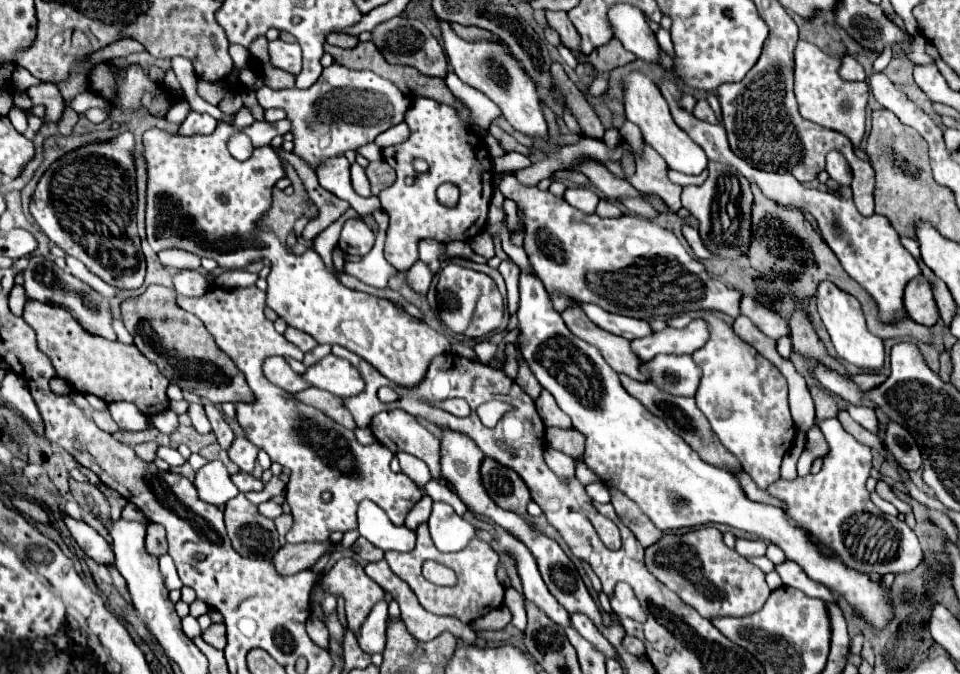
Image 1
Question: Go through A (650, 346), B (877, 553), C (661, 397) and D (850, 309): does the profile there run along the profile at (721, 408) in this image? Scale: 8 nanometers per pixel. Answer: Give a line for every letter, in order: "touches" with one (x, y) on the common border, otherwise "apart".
A: touches (707, 338)
B: touches (773, 482)
C: touches (715, 433)
D: apart

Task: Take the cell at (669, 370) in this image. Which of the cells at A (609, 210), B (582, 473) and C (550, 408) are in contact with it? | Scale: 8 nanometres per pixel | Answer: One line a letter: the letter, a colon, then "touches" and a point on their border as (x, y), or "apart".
A: apart
B: apart
C: apart

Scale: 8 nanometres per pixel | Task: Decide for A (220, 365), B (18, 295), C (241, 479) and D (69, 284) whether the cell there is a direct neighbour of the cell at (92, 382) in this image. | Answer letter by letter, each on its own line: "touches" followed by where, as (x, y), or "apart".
A: touches (151, 363)
B: touches (24, 307)
C: apart
D: touches (74, 318)

